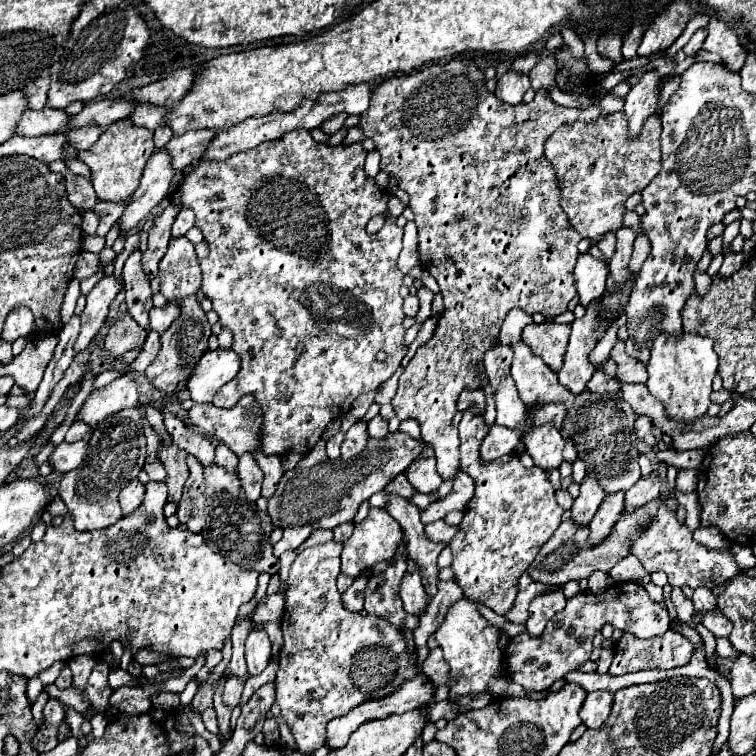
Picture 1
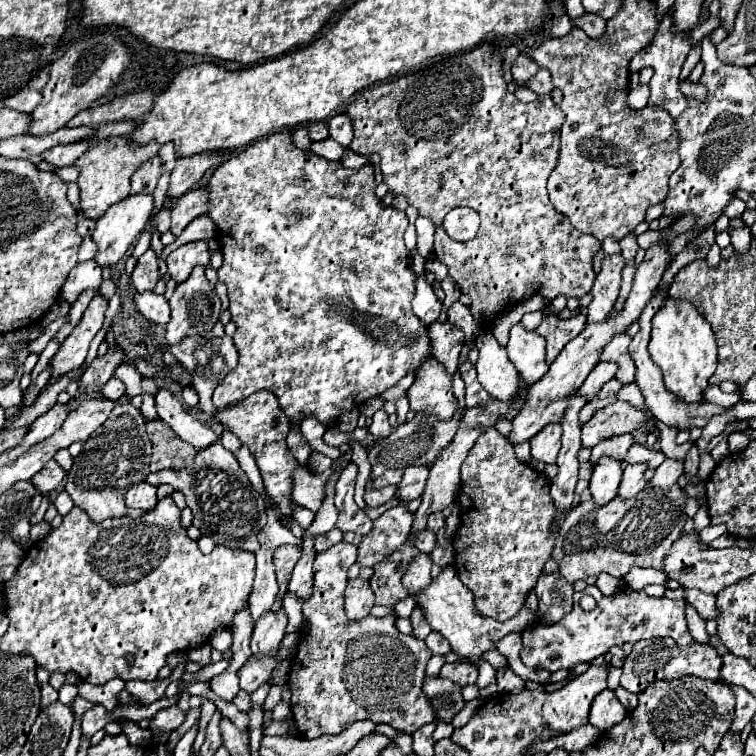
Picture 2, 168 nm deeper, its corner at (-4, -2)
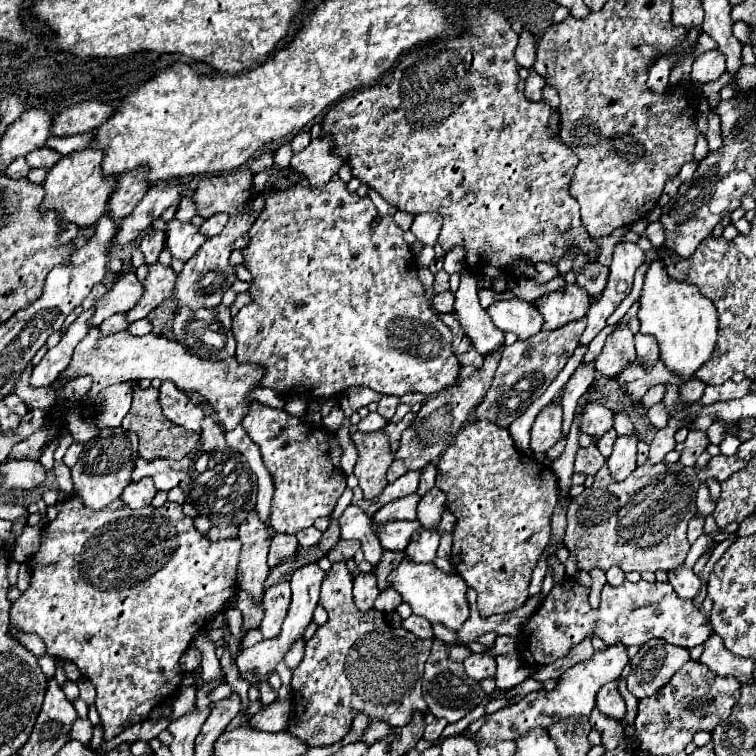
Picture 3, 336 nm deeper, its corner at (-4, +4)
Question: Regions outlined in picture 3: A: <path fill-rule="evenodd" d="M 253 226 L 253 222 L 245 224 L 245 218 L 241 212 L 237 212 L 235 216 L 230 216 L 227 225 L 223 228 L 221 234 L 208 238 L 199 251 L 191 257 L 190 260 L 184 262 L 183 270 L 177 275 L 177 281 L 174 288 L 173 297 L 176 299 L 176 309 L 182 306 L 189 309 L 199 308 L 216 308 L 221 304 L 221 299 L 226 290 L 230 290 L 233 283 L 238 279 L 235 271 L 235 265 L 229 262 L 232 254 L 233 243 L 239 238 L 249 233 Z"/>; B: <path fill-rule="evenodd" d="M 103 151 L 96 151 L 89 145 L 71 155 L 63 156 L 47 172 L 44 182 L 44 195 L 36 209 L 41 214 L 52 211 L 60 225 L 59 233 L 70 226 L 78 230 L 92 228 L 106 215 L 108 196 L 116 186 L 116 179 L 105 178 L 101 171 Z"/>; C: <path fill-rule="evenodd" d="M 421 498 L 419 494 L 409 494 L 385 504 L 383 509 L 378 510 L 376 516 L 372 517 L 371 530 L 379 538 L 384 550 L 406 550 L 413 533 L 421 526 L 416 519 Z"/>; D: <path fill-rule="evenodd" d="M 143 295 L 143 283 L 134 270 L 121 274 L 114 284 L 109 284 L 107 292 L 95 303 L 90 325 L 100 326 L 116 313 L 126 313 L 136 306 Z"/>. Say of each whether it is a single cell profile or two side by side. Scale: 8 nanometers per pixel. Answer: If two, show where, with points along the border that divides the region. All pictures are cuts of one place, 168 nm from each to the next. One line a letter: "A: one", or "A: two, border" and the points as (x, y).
A: one
B: one
C: two, border (415, 519), (395, 519), (382, 523), (372, 521)
D: one

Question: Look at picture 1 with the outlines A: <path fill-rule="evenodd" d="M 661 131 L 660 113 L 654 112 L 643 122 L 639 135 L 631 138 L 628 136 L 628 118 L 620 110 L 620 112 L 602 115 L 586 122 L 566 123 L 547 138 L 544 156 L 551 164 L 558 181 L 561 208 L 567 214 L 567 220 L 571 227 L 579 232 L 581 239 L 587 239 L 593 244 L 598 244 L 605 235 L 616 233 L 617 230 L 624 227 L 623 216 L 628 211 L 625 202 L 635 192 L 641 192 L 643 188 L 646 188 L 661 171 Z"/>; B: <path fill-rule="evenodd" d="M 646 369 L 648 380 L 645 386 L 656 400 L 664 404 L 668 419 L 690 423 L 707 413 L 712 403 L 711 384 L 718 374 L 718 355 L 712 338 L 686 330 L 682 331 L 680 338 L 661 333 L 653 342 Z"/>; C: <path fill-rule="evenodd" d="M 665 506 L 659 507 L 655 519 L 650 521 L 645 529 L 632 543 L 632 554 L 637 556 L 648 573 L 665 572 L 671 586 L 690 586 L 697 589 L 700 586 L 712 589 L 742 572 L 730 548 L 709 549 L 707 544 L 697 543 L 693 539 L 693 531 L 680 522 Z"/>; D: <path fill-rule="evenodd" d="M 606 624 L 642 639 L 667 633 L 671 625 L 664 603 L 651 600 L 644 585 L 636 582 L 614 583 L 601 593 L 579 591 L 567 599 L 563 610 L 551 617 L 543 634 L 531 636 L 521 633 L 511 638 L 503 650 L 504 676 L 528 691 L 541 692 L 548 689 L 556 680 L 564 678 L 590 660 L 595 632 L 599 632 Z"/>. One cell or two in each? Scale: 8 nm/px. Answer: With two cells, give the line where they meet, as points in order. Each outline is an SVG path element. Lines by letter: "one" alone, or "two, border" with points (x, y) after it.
A: one
B: one
C: one
D: one

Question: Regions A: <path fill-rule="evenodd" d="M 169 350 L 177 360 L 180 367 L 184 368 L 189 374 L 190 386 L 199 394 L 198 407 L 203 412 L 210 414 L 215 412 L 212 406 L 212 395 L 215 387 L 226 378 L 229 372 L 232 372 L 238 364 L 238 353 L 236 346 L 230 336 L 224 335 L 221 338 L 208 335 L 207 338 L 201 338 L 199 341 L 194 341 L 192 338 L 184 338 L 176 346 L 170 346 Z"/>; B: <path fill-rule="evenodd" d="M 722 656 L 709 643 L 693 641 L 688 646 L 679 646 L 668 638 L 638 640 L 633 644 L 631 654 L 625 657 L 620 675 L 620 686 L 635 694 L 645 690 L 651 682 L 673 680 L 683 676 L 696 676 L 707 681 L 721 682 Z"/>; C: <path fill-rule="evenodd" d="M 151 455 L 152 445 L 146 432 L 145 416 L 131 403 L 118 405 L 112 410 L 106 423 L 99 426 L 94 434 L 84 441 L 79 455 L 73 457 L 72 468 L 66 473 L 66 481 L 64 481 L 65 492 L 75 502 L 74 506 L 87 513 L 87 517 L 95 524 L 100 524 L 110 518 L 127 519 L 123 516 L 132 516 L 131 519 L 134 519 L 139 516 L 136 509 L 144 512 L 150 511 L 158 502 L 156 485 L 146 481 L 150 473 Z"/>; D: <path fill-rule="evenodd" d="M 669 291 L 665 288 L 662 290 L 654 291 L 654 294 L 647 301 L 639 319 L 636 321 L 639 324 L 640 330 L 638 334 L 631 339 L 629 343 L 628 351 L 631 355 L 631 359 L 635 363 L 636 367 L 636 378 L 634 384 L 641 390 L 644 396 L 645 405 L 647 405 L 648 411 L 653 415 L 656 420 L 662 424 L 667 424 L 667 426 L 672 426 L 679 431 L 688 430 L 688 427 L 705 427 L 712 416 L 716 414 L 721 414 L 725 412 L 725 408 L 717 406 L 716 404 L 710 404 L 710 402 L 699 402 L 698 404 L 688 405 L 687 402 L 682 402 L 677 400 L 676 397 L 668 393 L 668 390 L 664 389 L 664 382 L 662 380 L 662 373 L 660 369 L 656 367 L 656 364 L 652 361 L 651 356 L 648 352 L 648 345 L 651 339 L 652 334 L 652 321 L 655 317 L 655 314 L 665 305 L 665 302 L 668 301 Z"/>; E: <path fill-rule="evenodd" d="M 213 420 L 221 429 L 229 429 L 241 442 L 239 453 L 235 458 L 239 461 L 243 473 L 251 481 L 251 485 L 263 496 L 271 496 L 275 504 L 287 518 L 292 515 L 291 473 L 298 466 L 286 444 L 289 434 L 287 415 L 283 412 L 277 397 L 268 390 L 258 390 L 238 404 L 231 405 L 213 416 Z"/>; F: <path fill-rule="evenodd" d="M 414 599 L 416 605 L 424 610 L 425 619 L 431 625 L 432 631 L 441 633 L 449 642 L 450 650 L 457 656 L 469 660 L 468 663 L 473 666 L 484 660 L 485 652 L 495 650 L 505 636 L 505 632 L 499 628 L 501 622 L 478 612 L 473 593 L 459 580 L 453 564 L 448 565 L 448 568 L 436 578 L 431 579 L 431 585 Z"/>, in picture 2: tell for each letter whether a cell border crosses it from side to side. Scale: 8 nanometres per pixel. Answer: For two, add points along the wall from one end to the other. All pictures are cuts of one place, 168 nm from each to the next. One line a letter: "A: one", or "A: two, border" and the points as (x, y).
A: one
B: one
C: two, border (146, 481), (135, 483), (124, 494), (124, 502), (129, 507), (135, 509)
D: one
E: two, border (242, 446), (250, 452), (260, 473), (263, 490), (266, 494)
F: one

